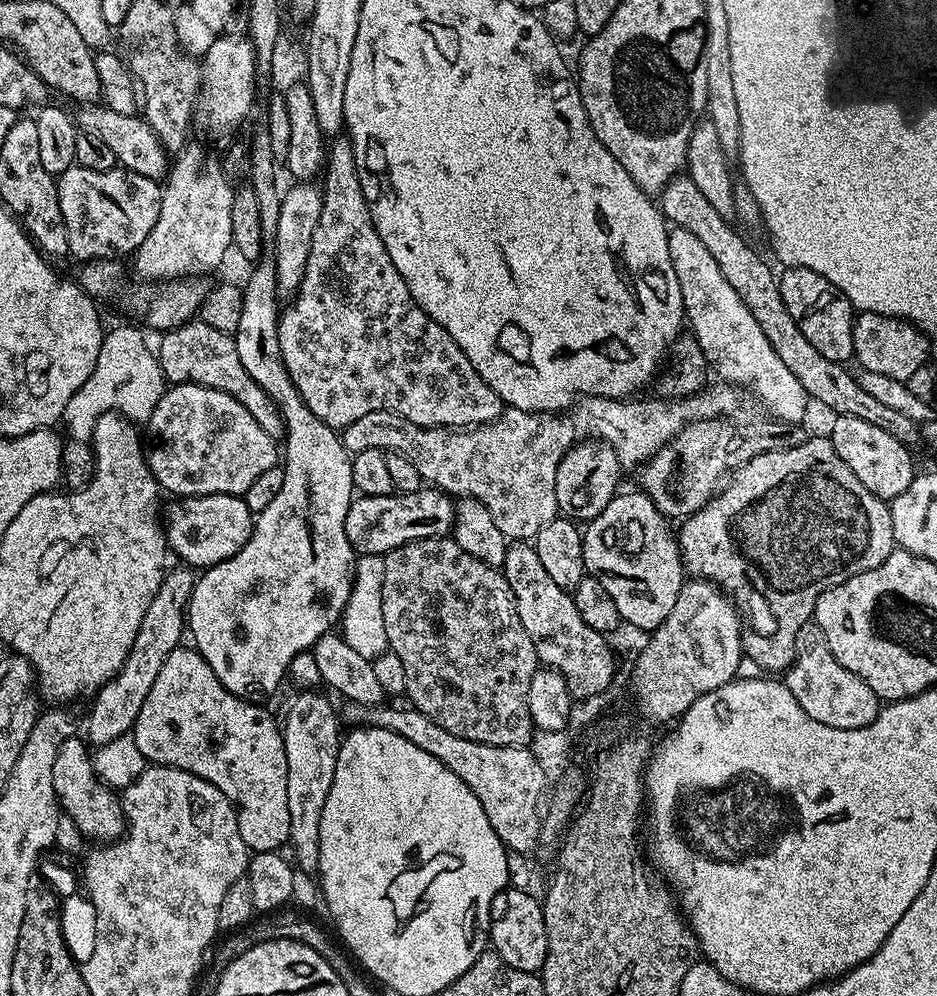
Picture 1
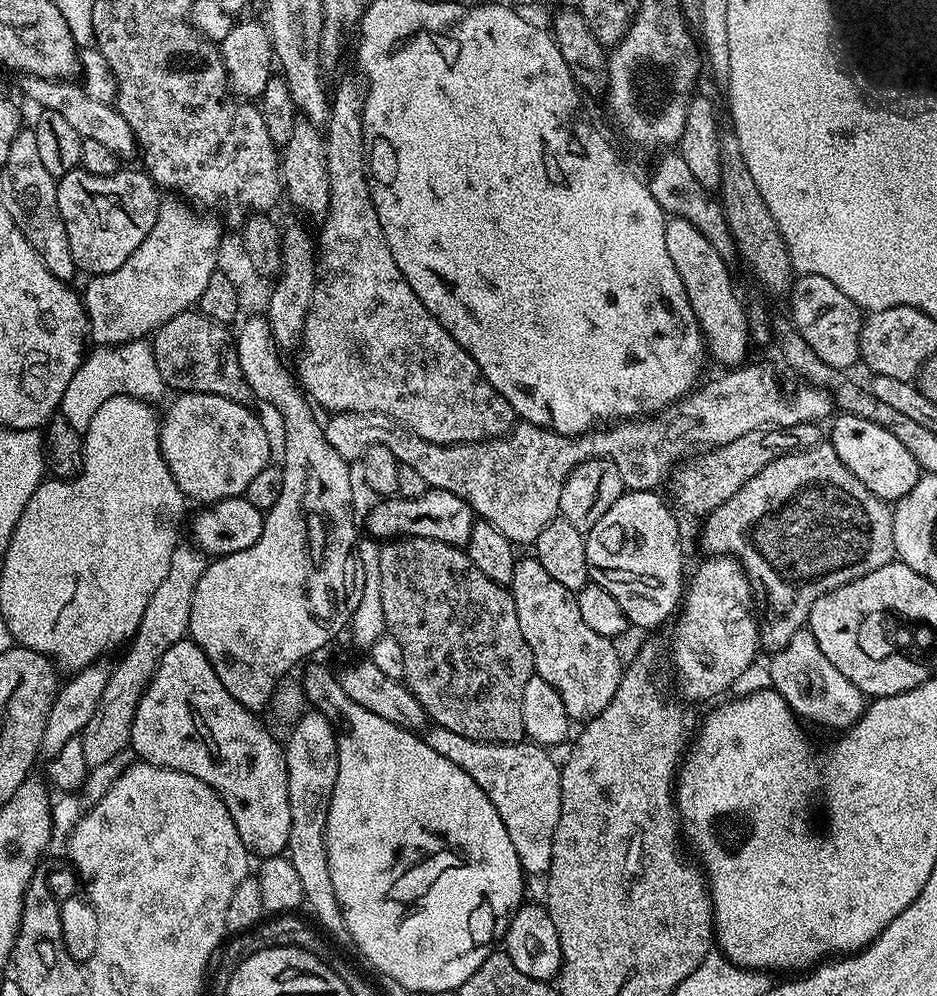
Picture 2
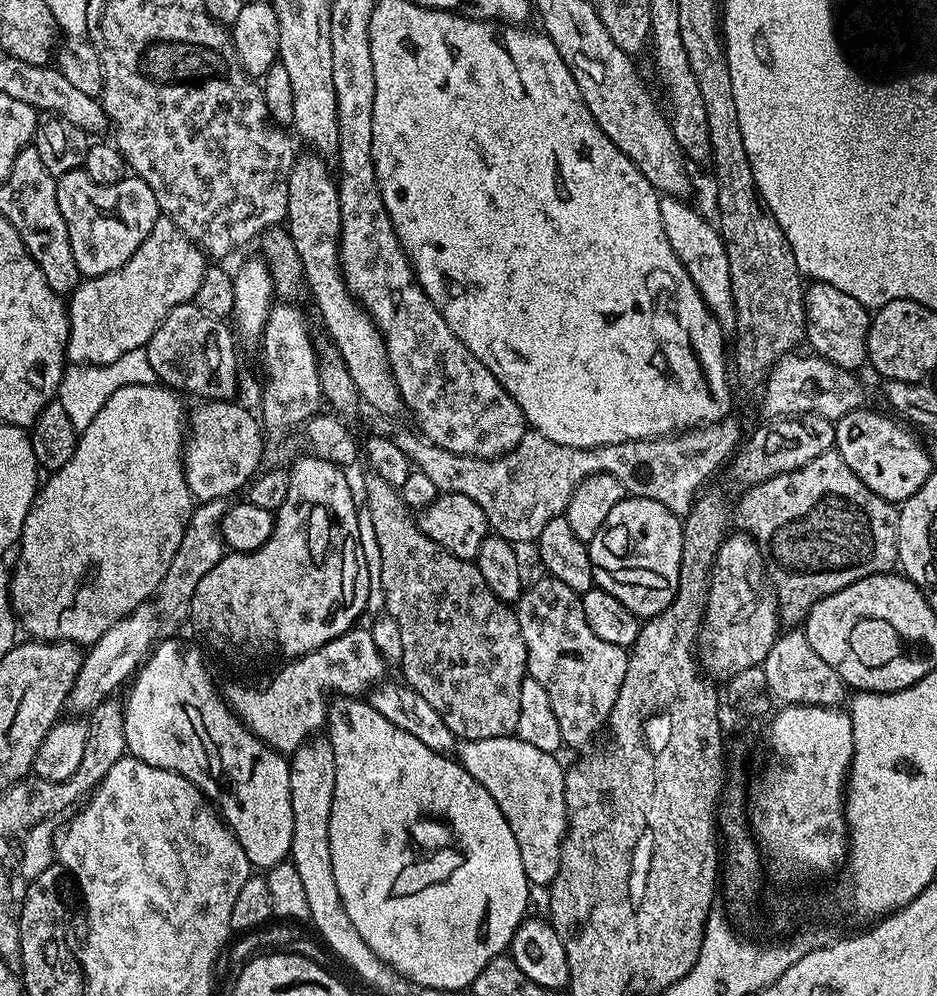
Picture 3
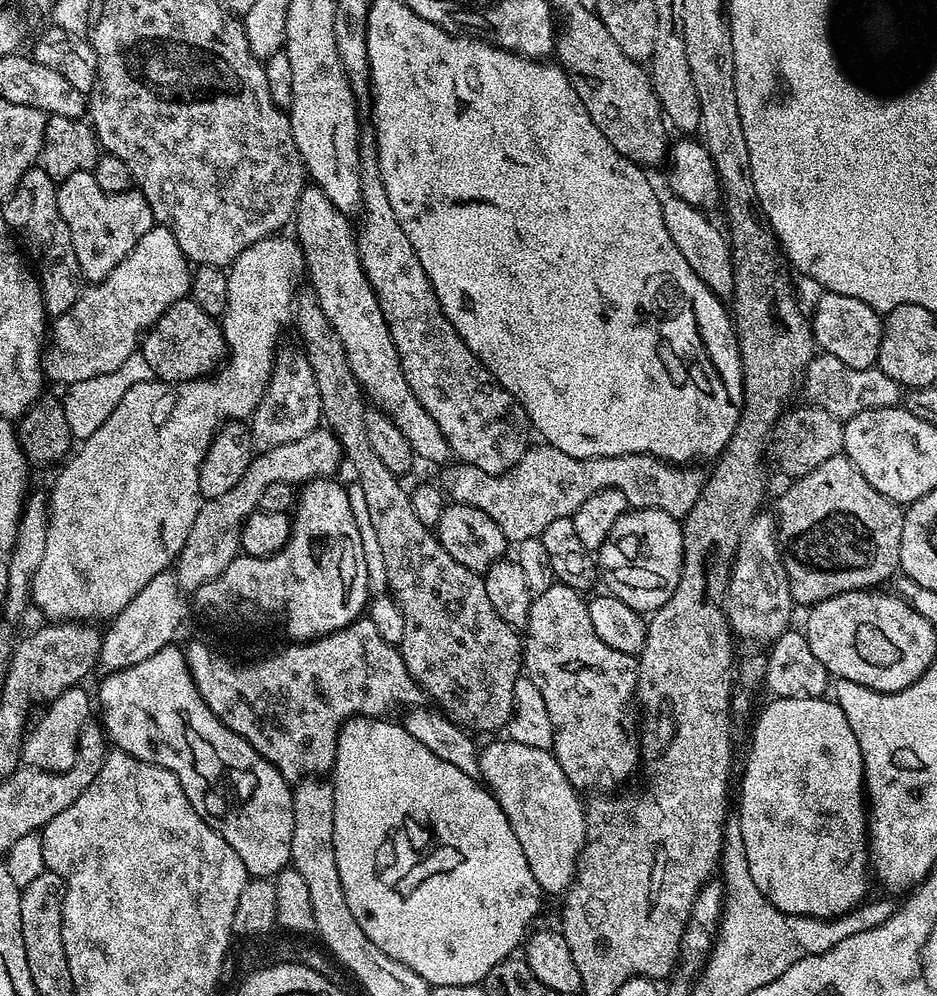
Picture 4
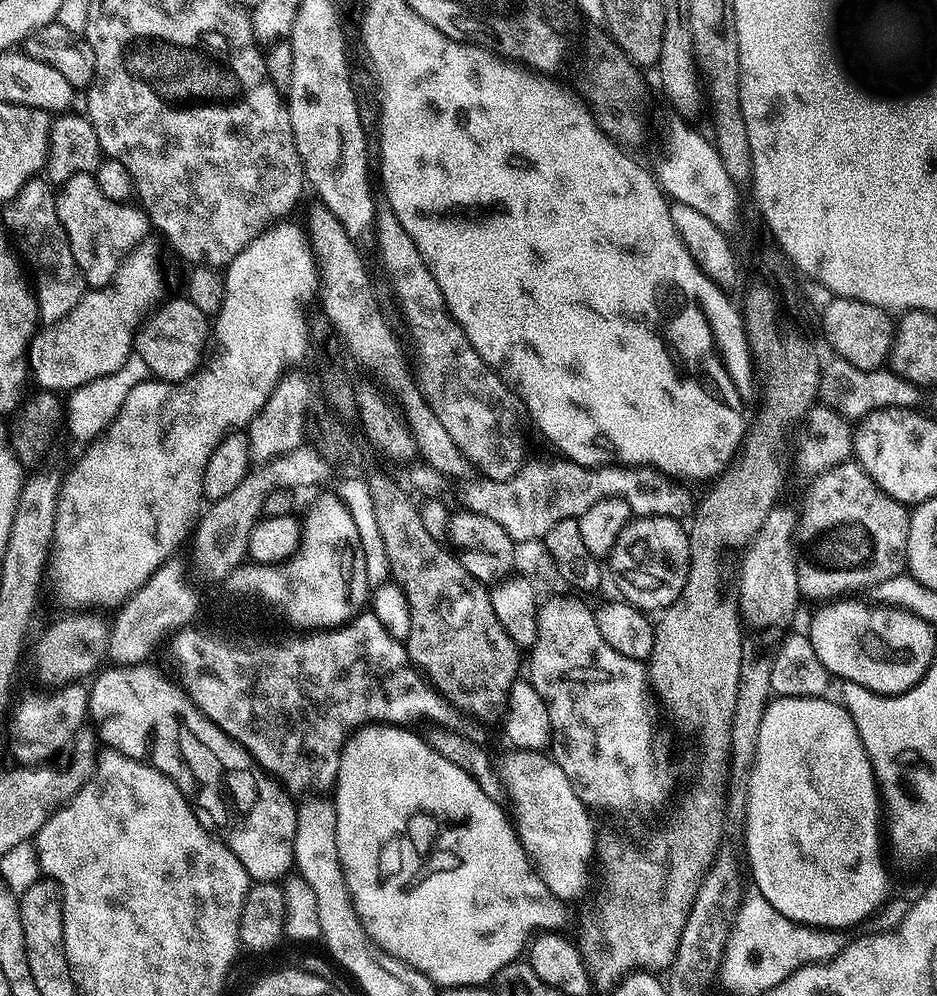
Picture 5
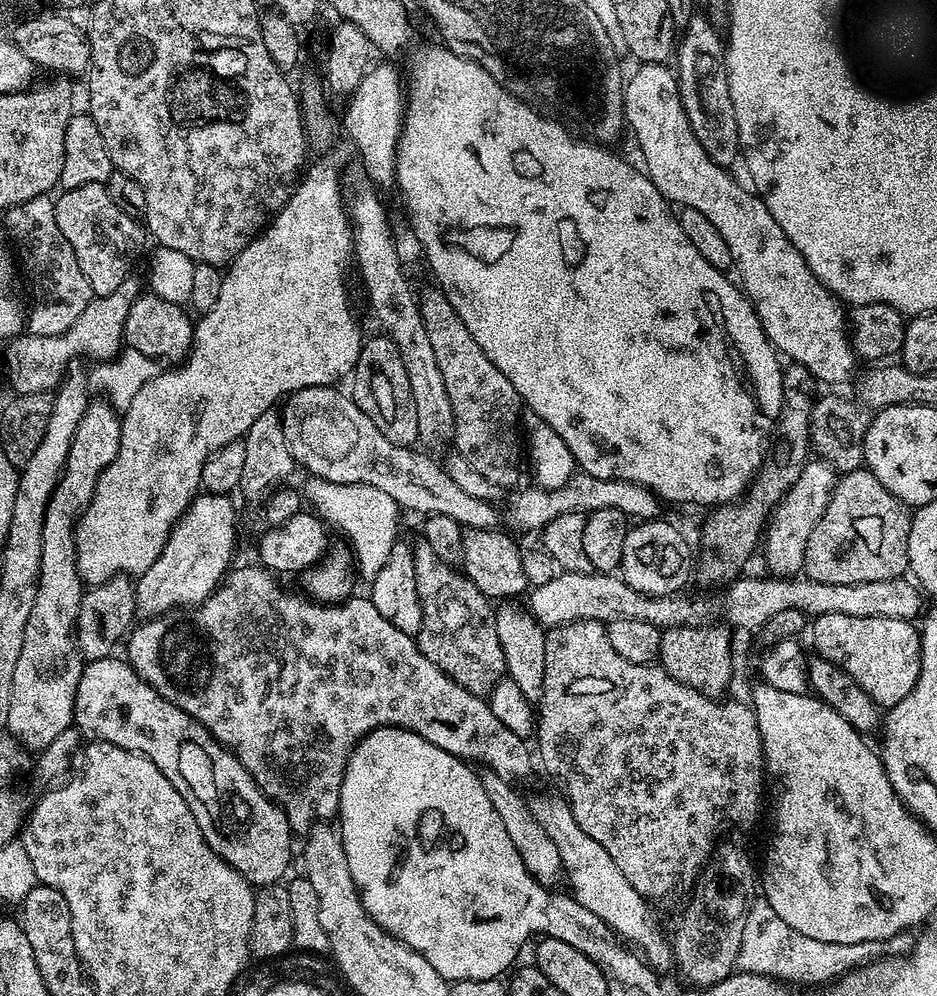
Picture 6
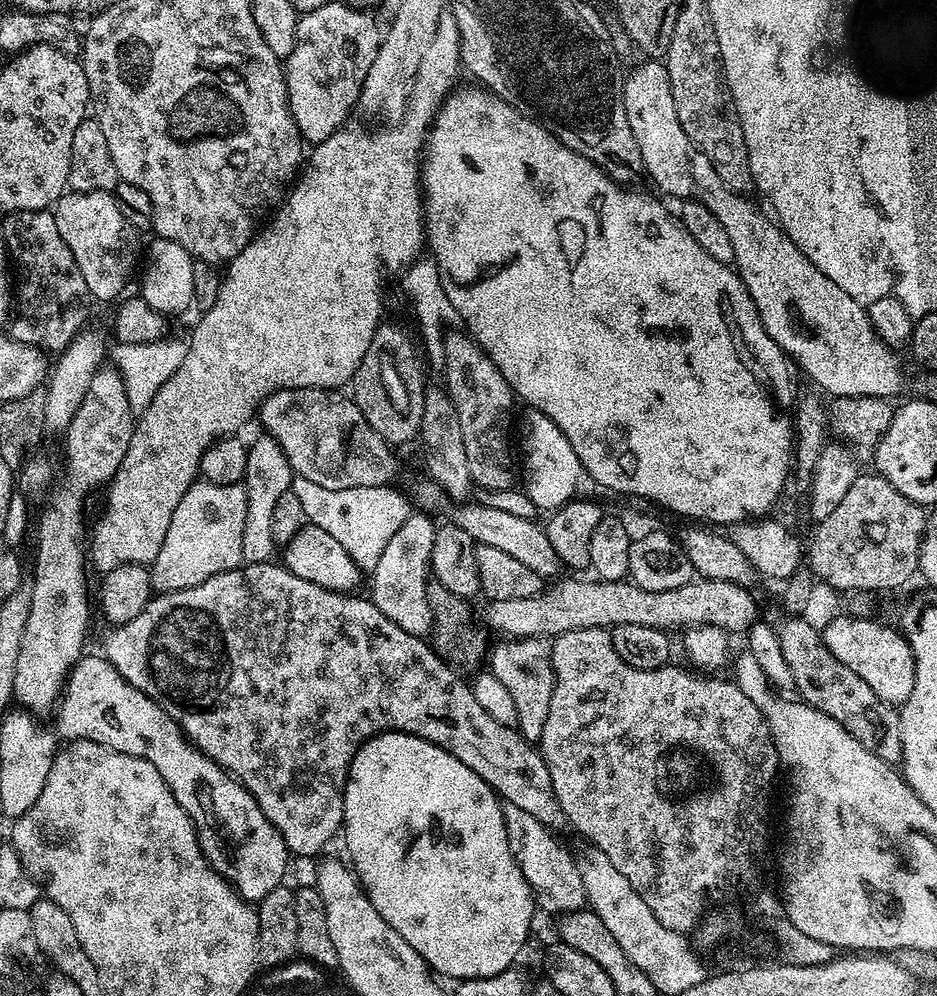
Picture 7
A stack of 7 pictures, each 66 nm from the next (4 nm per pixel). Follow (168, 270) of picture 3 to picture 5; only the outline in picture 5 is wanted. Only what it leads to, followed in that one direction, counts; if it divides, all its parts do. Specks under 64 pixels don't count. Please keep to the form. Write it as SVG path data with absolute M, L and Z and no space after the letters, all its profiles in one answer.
M152 238L145 239L144 243L139 244L132 252L128 253L128 257L121 262L119 270L116 271L116 279L108 285L107 288L101 288L99 290L90 290L85 293L83 299L80 300L78 306L74 308L64 319L63 322L53 326L45 327L43 330L37 331L33 336L32 341L28 343L28 371L31 379L36 380L36 388L57 394L68 394L72 389L82 386L84 383L90 382L92 379L102 378L104 375L117 375L121 369L125 367L128 360L128 356L133 351L133 336L137 332L138 327L143 324L146 317L161 303L162 295L164 292L164 276L160 273L160 260L156 257L156 244L152 241Z

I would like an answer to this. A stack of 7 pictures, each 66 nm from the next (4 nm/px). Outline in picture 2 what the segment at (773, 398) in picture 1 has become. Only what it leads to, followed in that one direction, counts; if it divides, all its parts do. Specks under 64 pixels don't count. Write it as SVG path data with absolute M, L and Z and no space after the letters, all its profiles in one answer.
M671 217L665 223L664 229L666 230L666 250L670 254L670 262L674 262L674 270L678 270L678 278L682 278L682 286L686 286L690 306L698 318L700 329L704 335L707 355L711 359L713 356L720 364L728 364L724 366L743 365L749 359L747 356L748 344L750 345L750 325L748 312L740 305L740 300L736 297L736 288L732 285L732 276L728 273L729 261L724 260L722 254L718 254L718 250L714 250L714 246L710 246L710 242L702 234L702 230L698 230L698 226L686 222L682 218Z

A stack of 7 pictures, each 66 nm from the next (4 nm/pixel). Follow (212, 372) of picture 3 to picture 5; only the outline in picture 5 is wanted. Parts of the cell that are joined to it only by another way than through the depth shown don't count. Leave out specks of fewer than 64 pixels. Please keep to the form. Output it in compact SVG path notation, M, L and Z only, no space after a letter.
M180 296L168 302L163 301L138 327L133 336L133 351L155 379L179 383L201 367L205 355L204 340L206 344L209 332L210 320L206 313L198 310L198 306L194 306L186 296Z

